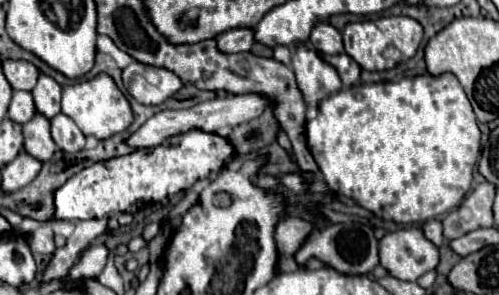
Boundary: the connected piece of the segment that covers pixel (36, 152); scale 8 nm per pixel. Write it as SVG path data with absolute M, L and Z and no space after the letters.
M35 114L33 120L21 126L23 132L23 148L29 152L33 158L45 162L53 156L57 150L51 134L49 134L49 120L41 114Z

